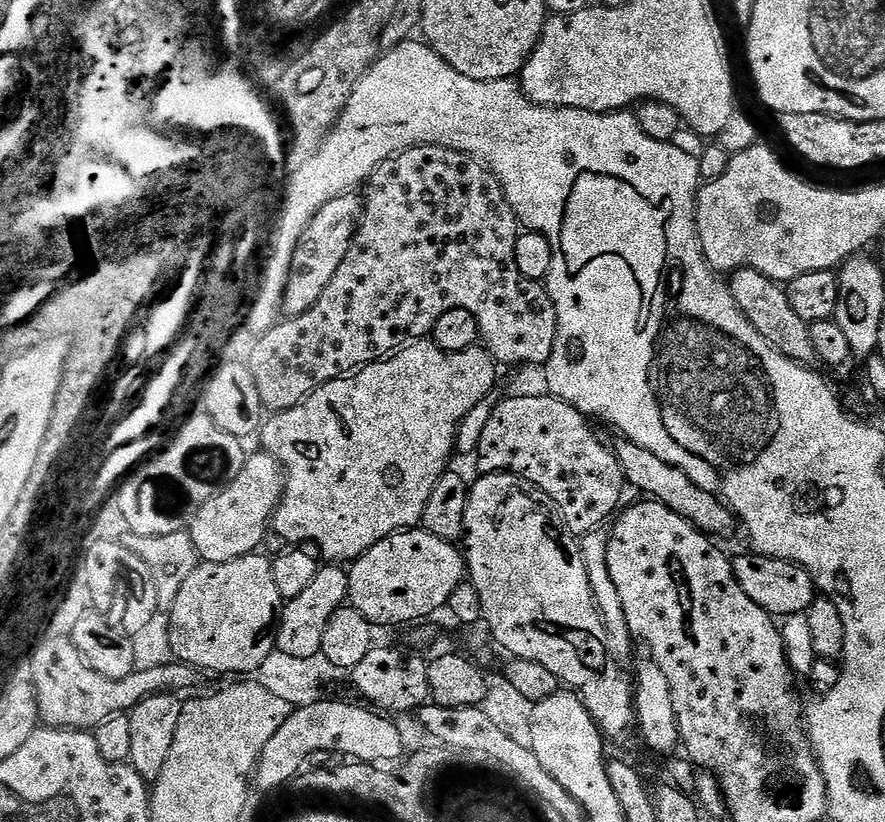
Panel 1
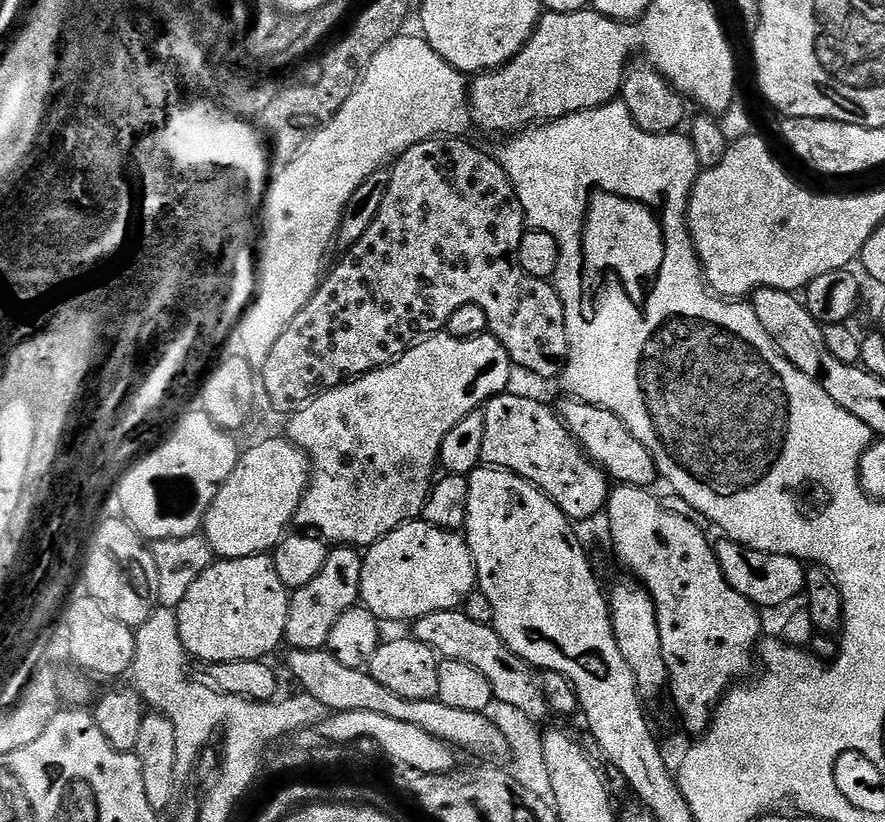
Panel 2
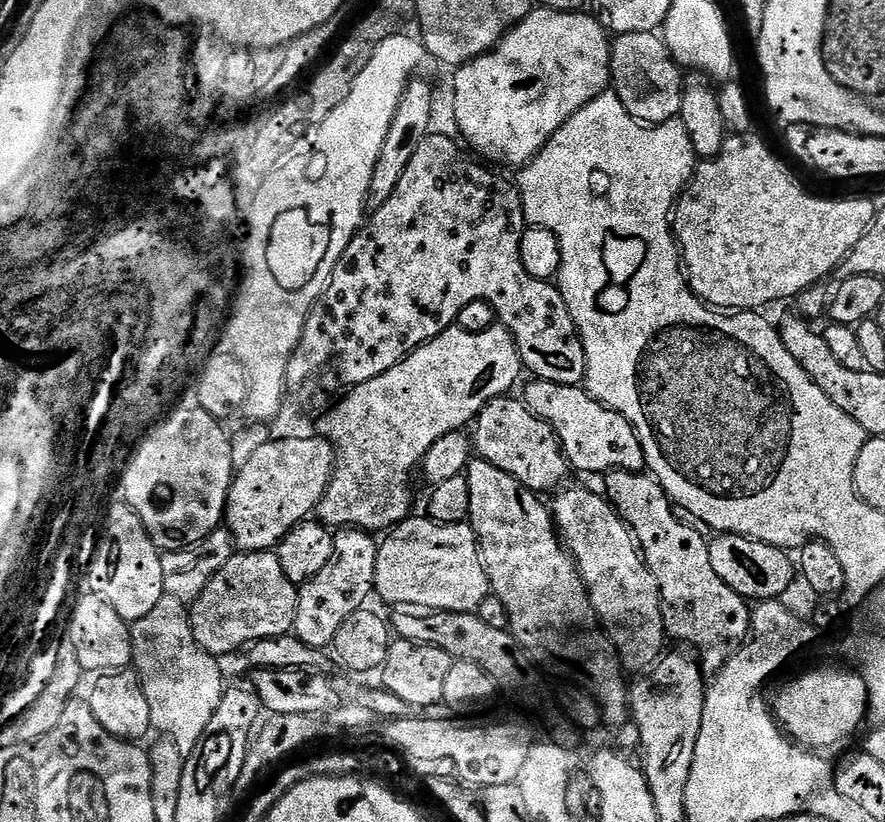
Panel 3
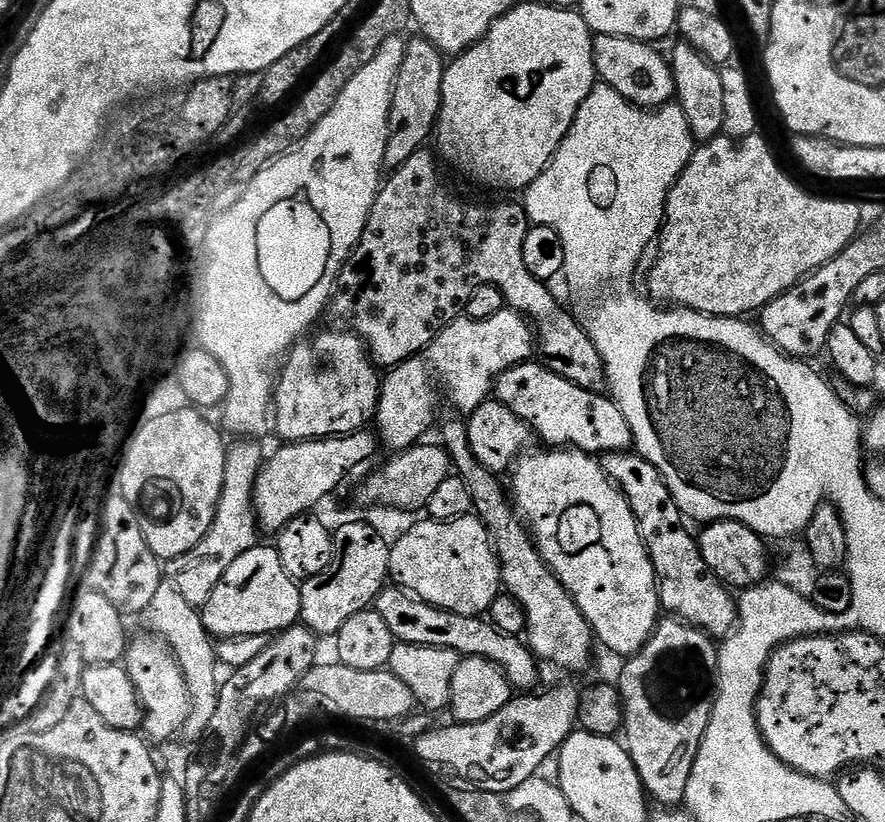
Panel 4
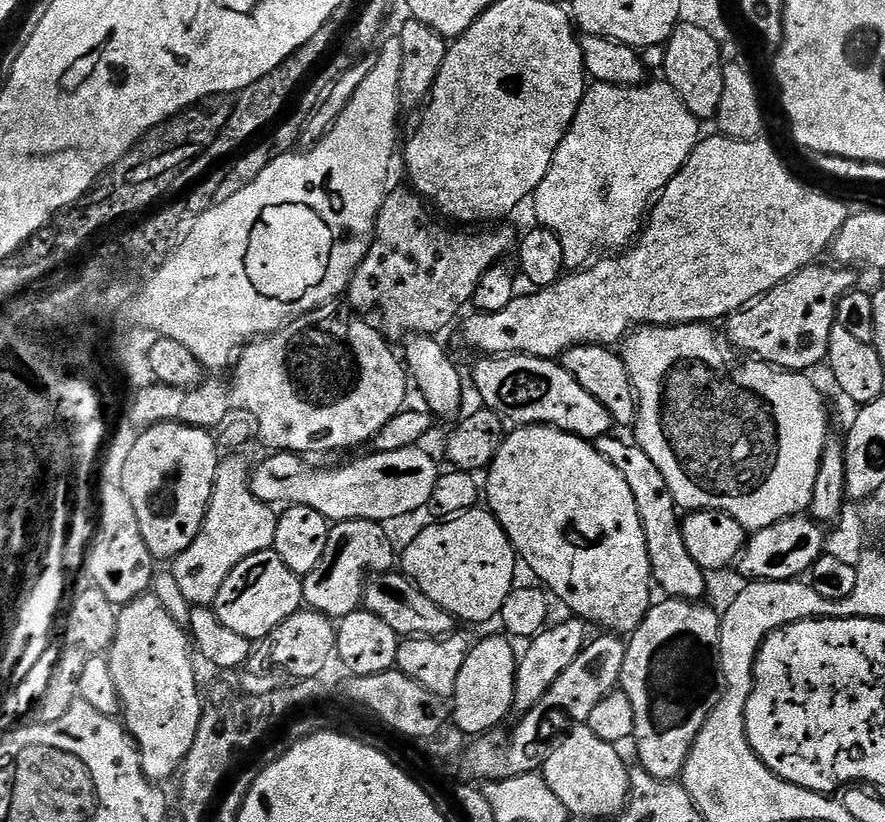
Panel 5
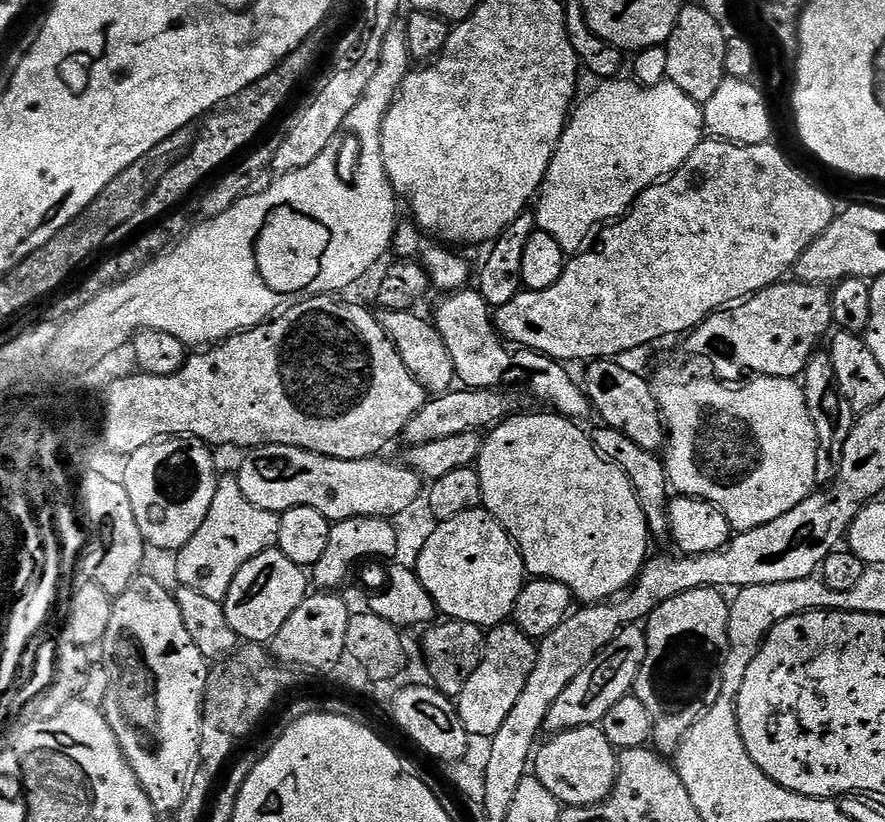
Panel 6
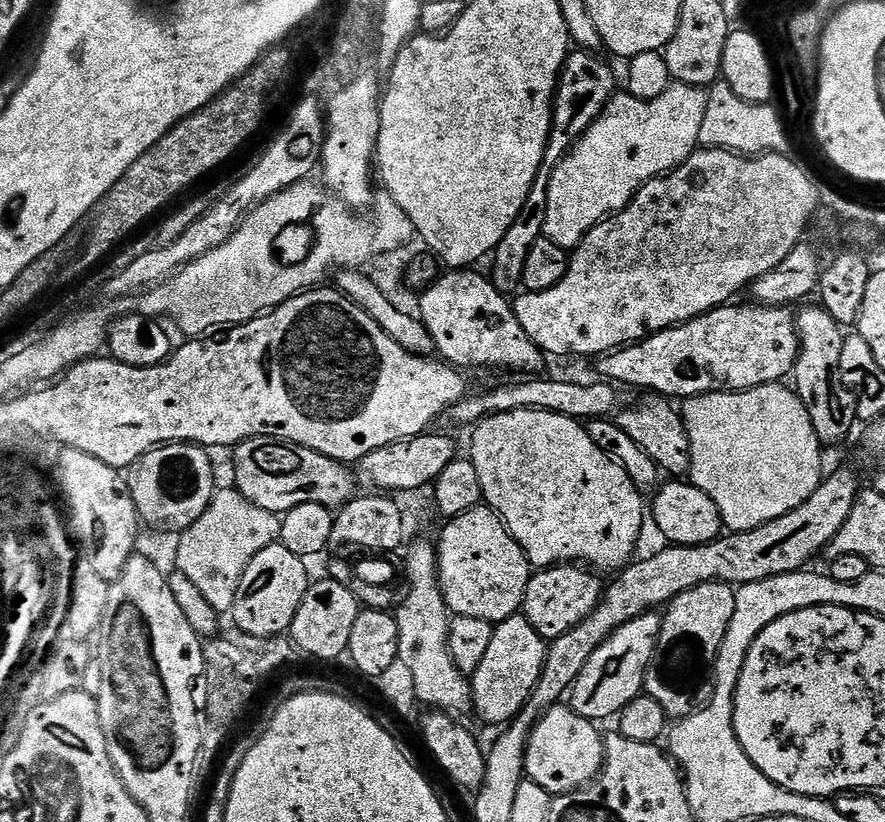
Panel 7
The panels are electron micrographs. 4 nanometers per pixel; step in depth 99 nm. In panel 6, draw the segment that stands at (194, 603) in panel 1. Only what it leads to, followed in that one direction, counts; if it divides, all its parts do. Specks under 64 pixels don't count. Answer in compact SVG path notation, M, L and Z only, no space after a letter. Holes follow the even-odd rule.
M267 548L262 554L250 558L238 578L230 586L226 598L222 601L226 610L226 622L234 626L237 637L249 645L267 645L282 630L286 618L302 606L305 596L310 592L310 576L305 569L299 568L279 548Z

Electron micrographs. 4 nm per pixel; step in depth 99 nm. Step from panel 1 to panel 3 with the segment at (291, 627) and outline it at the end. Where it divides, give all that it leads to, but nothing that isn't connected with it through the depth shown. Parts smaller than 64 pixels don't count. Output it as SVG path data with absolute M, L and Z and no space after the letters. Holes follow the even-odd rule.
M341 528L333 535L332 541L334 542L334 554L330 554L330 562L326 562L326 567L318 574L314 574L314 578L310 578L304 584L299 585L298 591L300 597L298 598L298 610L294 618L294 626L292 632L299 640L306 646L311 648L318 648L321 650L331 649L334 638L338 634L339 628L342 627L342 622L346 622L346 618L350 618L350 614L354 614L359 608L365 607L369 603L368 599L373 599L374 589L376 586L376 567L378 566L378 540L371 532L365 532L363 528Z

